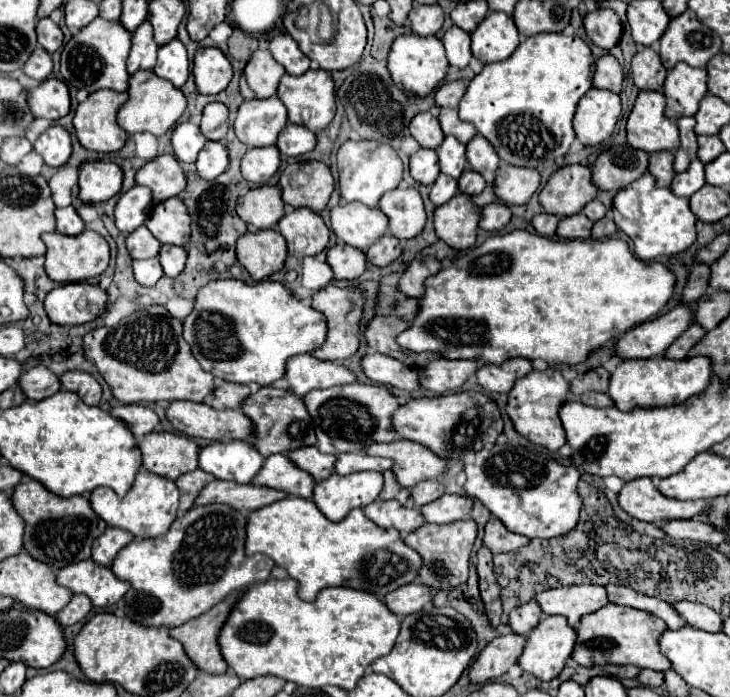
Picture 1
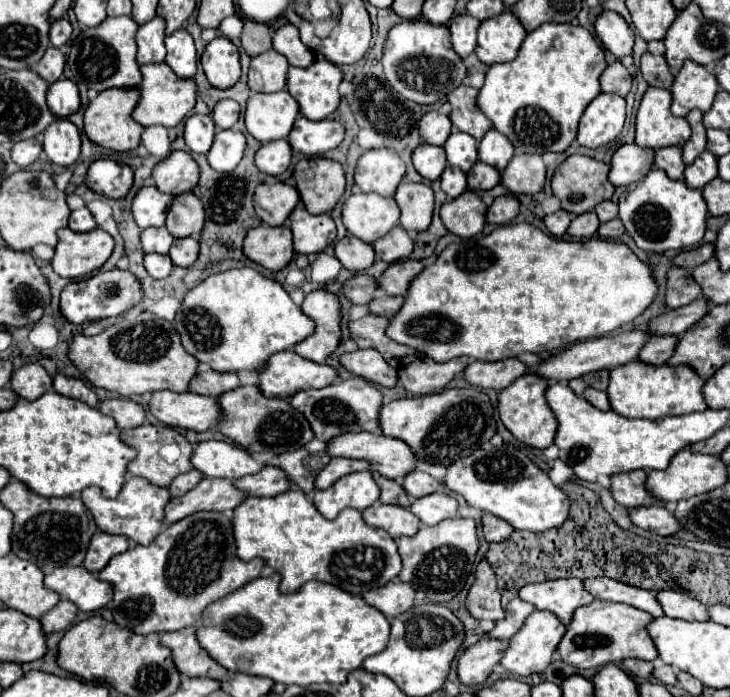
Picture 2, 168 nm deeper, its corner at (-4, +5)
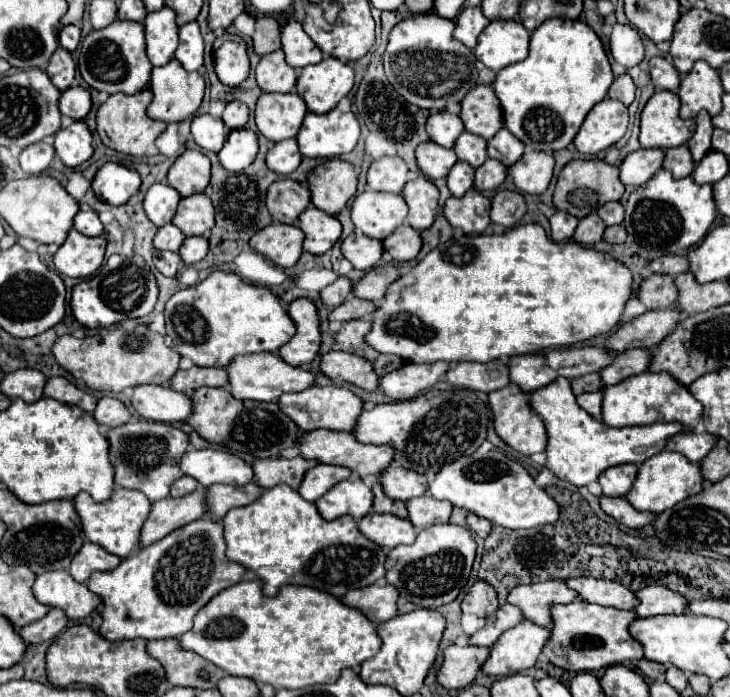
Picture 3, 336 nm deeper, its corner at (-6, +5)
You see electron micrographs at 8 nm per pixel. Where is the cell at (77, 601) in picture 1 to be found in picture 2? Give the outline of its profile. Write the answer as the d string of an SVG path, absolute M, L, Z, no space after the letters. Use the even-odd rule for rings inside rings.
M60 600L46 616L40 618L44 632L46 632L46 634L52 634L52 632L58 632L58 630L68 628L68 626L72 624L76 612L78 612L78 608L74 606L74 602L70 602L70 600Z

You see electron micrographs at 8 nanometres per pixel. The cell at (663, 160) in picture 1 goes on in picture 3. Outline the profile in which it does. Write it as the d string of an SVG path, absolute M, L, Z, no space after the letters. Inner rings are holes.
M676 146L676 148L668 148L666 150L666 160L664 160L664 168L670 170L674 174L674 178L684 178L690 176L694 170L694 160L692 154L688 150L688 146Z

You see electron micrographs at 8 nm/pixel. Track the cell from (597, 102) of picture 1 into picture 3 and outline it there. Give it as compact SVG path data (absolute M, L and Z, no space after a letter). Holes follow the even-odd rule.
M602 100L586 116L574 146L582 154L596 154L616 144L628 128L628 108L616 100Z

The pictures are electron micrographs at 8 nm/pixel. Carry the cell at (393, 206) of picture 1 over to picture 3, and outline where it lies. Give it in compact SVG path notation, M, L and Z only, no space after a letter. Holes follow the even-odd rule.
M424 176L406 182L402 196L408 204L408 224L416 230L426 230L432 226L440 192L438 188Z

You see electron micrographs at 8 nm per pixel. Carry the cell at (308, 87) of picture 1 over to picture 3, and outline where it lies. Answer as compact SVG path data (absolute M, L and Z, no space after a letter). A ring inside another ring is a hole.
M328 56L320 64L306 66L300 70L296 92L306 102L308 110L314 114L324 114L352 90L354 86L354 70Z

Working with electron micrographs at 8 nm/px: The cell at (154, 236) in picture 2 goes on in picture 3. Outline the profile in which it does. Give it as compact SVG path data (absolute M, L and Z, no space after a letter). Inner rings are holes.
M166 224L158 230L156 238L154 238L154 246L156 250L178 250L184 242L184 234L180 228L176 228L174 224Z

